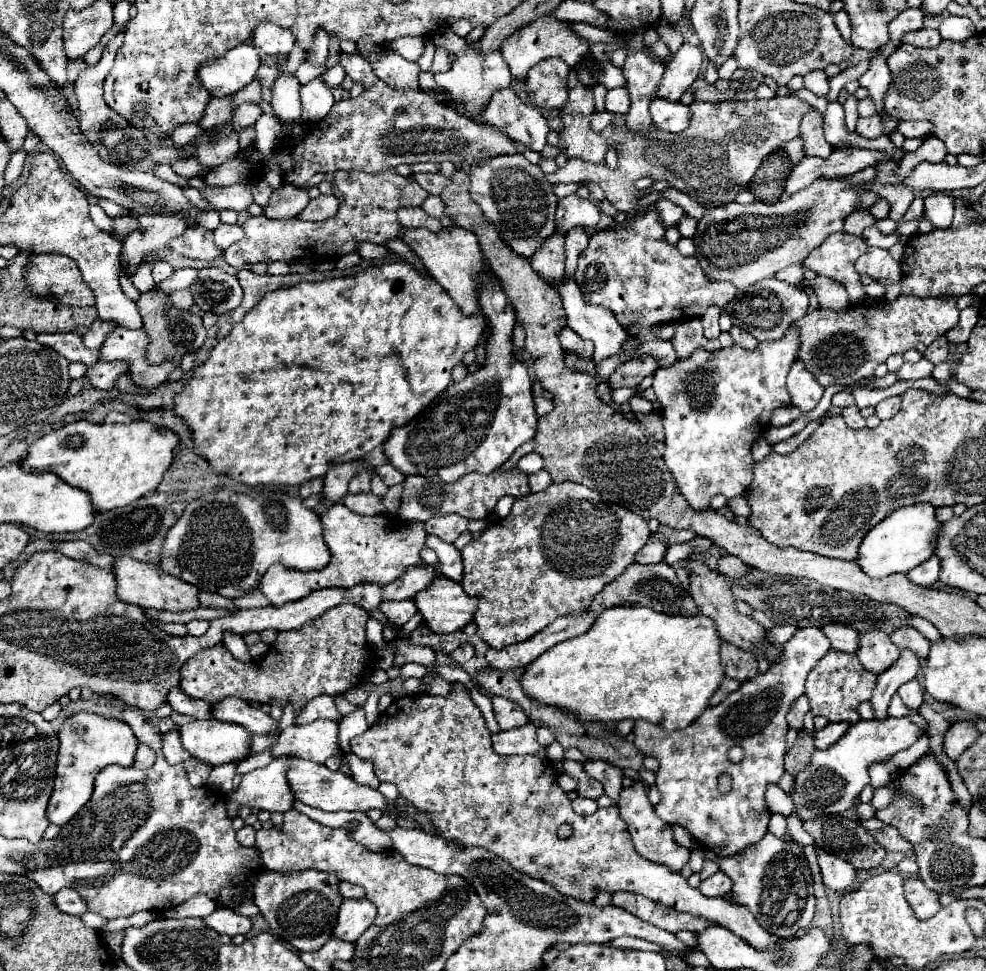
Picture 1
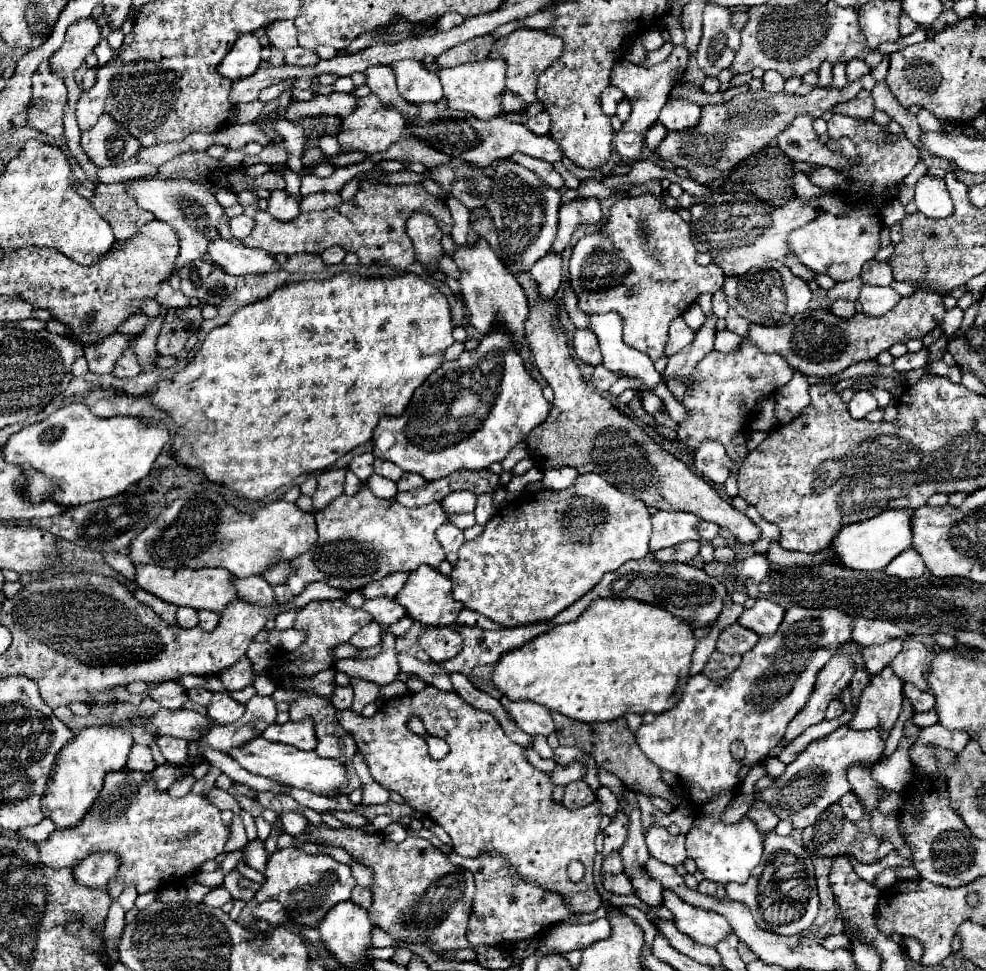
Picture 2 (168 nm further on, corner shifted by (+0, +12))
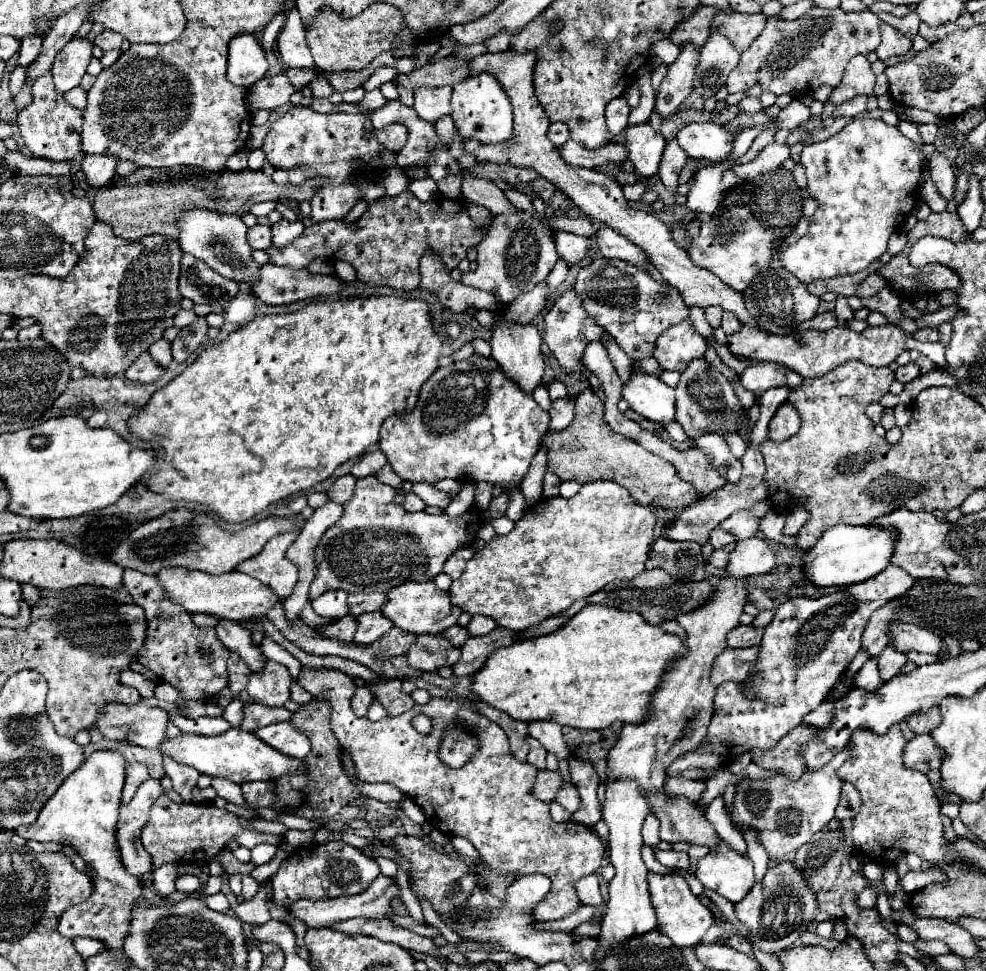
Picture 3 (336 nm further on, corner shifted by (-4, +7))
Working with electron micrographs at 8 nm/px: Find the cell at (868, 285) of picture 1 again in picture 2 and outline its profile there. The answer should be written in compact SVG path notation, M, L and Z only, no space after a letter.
M858 276L858 278L852 278L852 280L846 280L846 282L834 284L834 288L830 288L830 290L826 292L820 308L826 308L826 310L828 310L830 304L832 304L836 298L844 298L844 300L852 300L852 302L854 302L854 300L858 298L862 286L864 286L864 282L862 282L860 276Z

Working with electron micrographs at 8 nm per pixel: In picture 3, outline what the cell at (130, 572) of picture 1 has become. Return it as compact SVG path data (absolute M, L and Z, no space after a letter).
M168 567L162 569L158 577L162 585L166 585L166 593L170 593L170 597L174 597L174 601L178 601L178 605L182 605L188 613L208 613L228 621L246 621L250 617L264 617L280 601L280 597L272 589L240 571L210 575L188 571L182 567Z

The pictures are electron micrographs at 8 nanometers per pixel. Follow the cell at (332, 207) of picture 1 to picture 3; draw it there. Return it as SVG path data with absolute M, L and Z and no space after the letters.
M298 105L270 127L270 131L264 137L262 151L276 169L307 167L312 172L310 179L316 179L316 177L326 179L324 183L318 185L314 197L310 199L310 205L312 205L310 219L314 223L320 223L326 219L344 219L346 213L362 199L358 181L366 179L362 175L366 171L358 173L350 169L350 161L362 159L364 163L368 163L368 169L382 169L378 155L380 151L384 151L384 147L378 145L370 129L372 129L372 121L366 115L348 115L348 113L320 115L312 111L310 107Z

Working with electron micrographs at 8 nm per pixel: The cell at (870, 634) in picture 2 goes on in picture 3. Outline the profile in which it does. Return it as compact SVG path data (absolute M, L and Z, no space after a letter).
M896 623L890 627L894 639L892 647L898 651L918 651L918 653L930 653L930 655L940 655L942 651L942 639L936 633L930 633L928 629L914 625L914 623Z

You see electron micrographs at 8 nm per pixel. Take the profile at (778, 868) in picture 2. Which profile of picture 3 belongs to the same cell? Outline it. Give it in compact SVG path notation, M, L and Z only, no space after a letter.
M782 861L766 871L766 877L762 883L756 883L750 893L738 903L736 917L742 921L742 925L748 929L748 939L756 949L768 955L776 955L782 949L790 949L794 943L786 943L794 931L806 931L808 925L814 919L816 911L816 895L802 885L802 877L798 877L798 869L794 869L794 863Z

